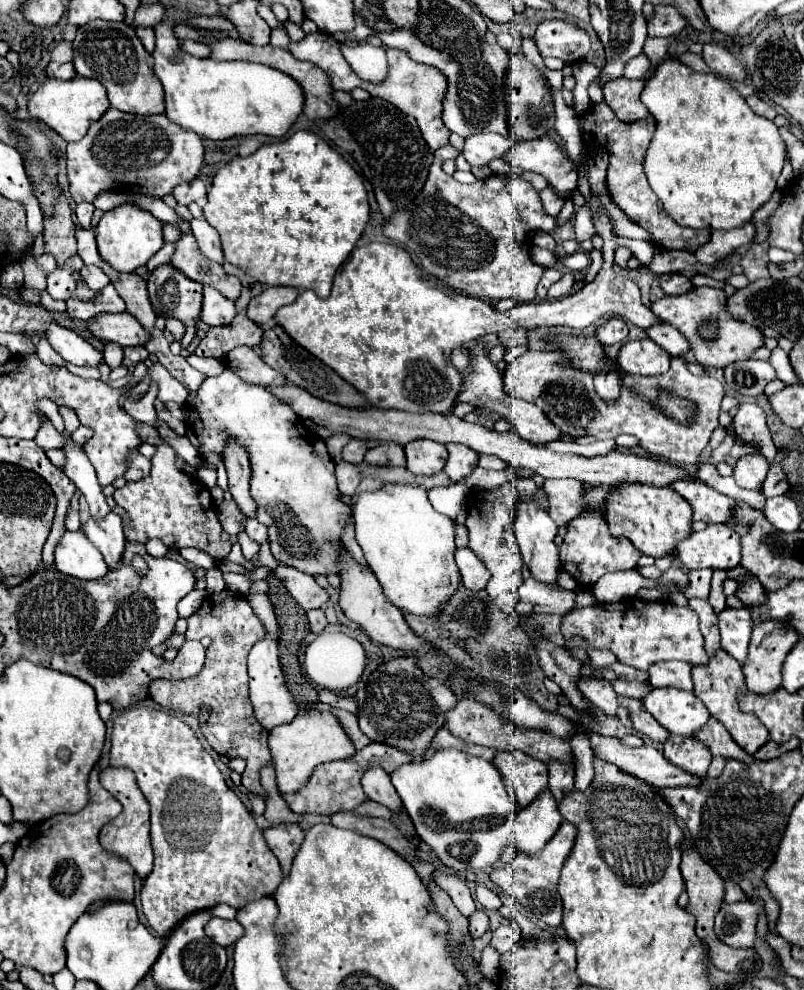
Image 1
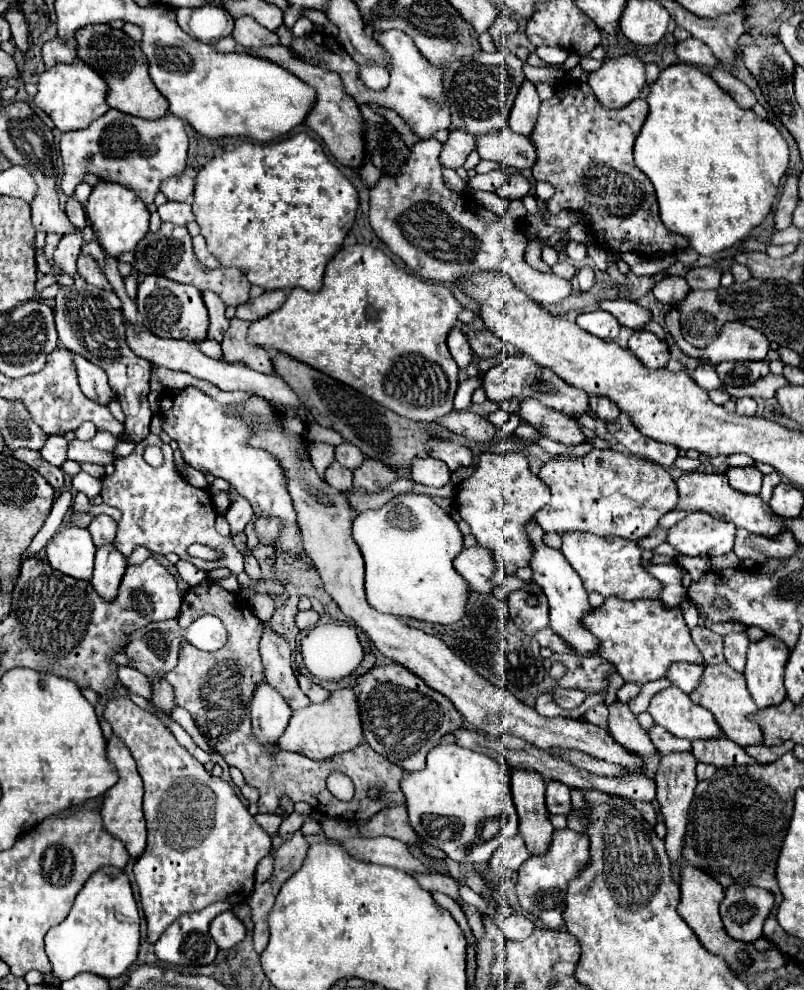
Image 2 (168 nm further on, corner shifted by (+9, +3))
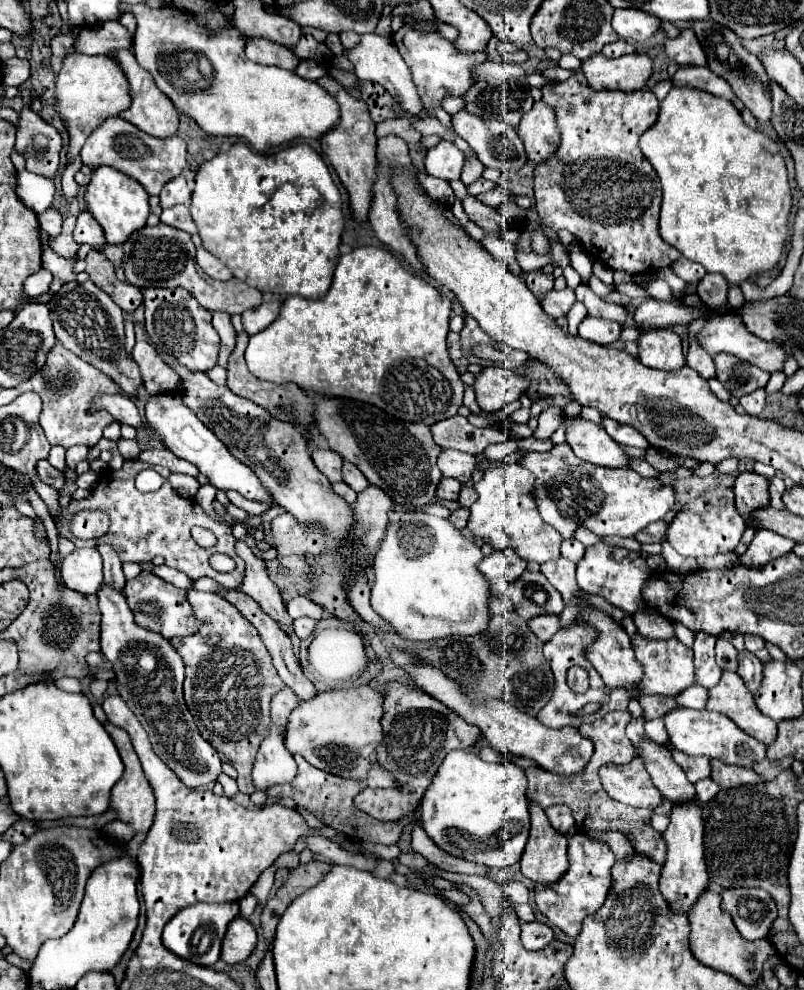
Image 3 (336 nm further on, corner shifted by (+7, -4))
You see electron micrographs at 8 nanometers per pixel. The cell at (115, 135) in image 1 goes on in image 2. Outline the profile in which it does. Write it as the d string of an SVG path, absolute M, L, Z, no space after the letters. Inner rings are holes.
M108 110L88 128L62 134L60 152L64 162L62 192L66 196L74 194L74 188L84 180L86 174L94 174L134 190L144 204L152 204L154 196L160 192L160 182L184 172L188 136L184 122L172 114L166 114L160 120L146 120L124 114L120 110Z

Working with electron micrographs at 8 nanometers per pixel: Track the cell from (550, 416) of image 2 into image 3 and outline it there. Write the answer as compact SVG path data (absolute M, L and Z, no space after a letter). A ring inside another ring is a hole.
M574 419L564 421L568 425L566 431L566 443L572 447L572 451L594 465L602 467L628 467L630 455L606 435L602 425L596 425L592 421Z

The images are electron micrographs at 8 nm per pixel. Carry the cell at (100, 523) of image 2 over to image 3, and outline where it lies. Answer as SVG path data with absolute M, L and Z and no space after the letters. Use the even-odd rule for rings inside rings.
M98 545L96 547L104 559L104 583L118 587L120 591L124 589L124 573L122 573L122 561L118 559L118 553L110 545Z

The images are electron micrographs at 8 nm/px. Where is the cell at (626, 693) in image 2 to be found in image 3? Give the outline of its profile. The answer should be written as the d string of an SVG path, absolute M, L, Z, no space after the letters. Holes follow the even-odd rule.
M642 695L640 705L644 709L646 719L662 719L670 711L678 709L678 703L672 697L662 697L662 695Z

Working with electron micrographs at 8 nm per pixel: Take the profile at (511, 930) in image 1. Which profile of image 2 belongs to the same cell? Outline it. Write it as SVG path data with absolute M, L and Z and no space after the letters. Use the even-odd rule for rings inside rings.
M510 914L508 918L502 918L498 922L498 926L508 940L524 940L532 934L532 928L534 928L532 920L518 916L518 914Z

